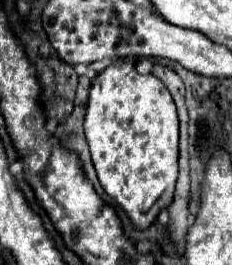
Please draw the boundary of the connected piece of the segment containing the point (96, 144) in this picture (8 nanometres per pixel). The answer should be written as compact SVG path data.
M132 63L110 65L92 83L84 131L100 185L124 209L138 231L148 229L160 211L170 207L178 181L178 115L168 89L158 77L140 75Z

